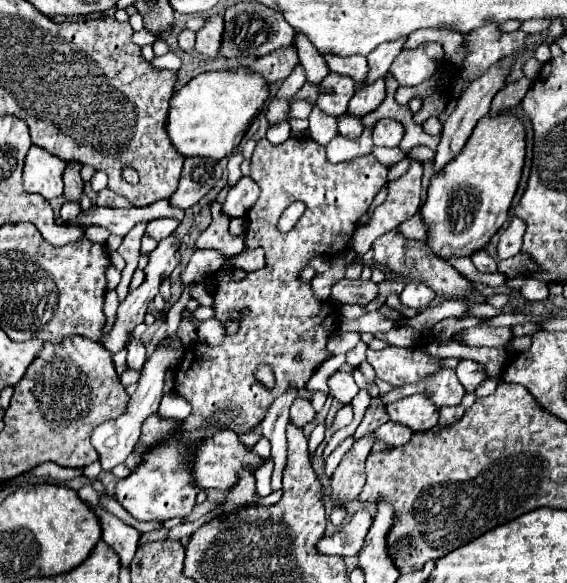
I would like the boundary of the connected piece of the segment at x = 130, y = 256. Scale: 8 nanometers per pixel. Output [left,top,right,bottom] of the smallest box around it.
[116,224,144,302]

